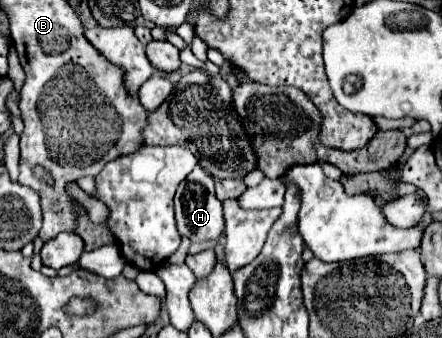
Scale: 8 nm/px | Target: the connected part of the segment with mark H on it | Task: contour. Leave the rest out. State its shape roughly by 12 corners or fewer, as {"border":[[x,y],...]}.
{"border":[[196,166],[180,182],[178,232],[192,242],[224,232],[214,178]]}

